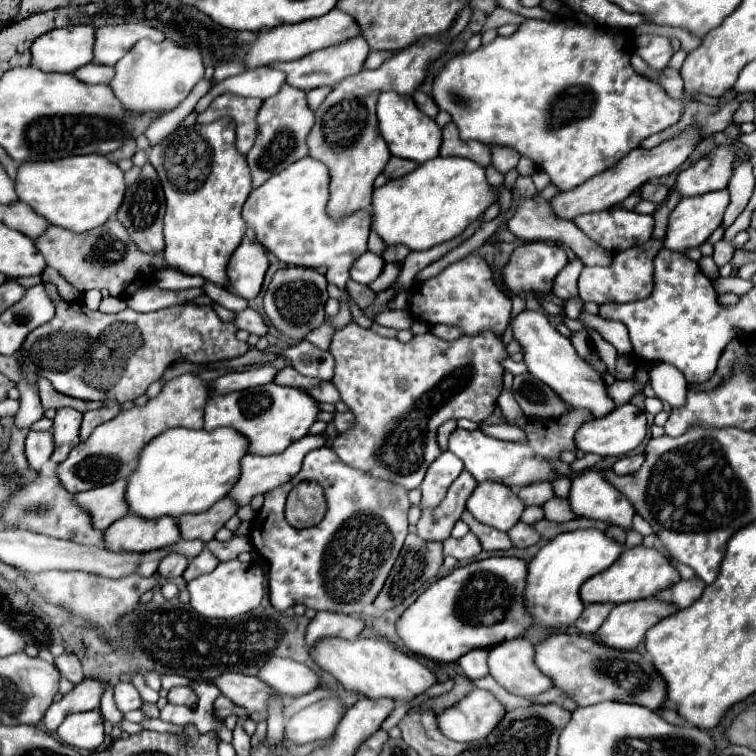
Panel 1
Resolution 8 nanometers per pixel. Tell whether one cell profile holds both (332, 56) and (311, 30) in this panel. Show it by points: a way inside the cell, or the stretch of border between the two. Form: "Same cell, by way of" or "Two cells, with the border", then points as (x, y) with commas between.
Two cells, with the border (299, 59), (309, 55), (309, 53), (332, 47), (337, 45), (337, 43), (353, 38)

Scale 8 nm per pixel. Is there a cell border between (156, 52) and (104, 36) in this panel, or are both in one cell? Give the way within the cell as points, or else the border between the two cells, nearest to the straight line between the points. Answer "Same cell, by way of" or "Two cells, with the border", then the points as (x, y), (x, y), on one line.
Two cells, with the border (114, 66), (131, 50), (131, 47), (137, 41), (144, 38), (150, 39), (152, 42), (165, 40)

